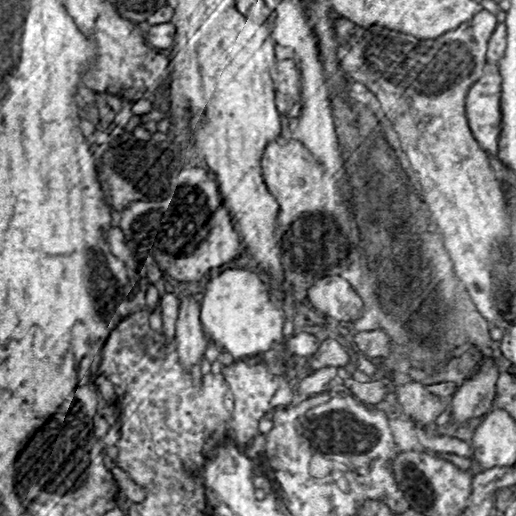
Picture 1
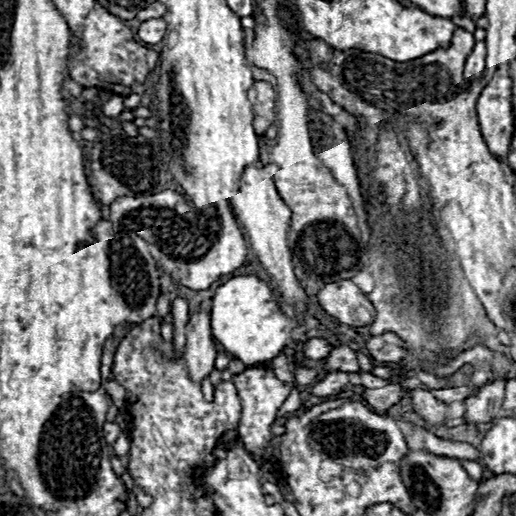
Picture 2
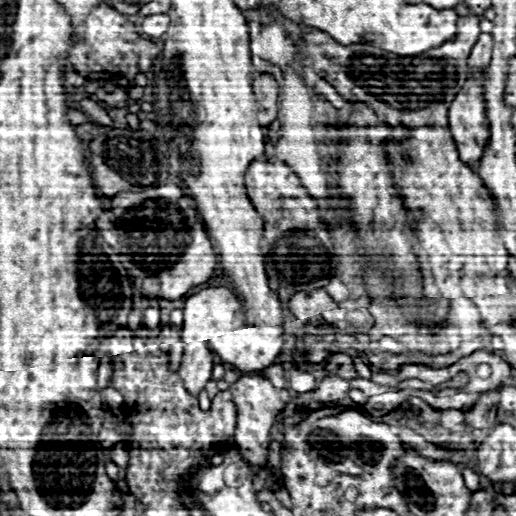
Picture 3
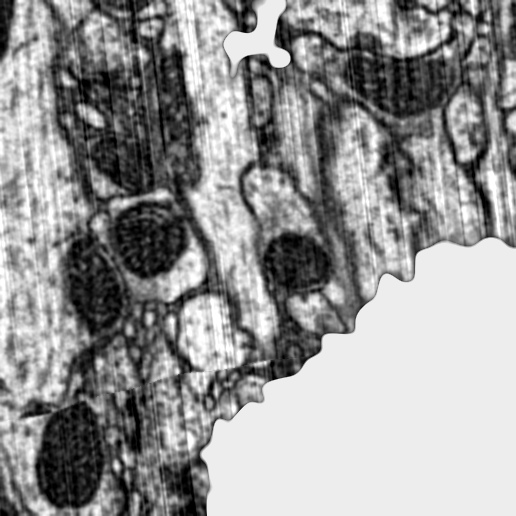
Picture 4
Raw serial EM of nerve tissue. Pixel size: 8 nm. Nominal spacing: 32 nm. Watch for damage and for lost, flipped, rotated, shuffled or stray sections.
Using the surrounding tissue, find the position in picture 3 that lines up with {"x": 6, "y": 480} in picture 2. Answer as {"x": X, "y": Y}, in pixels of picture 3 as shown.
{"x": 2, "y": 487}

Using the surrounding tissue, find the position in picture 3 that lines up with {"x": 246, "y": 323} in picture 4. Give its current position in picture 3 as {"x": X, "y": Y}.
{"x": 250, "y": 319}

